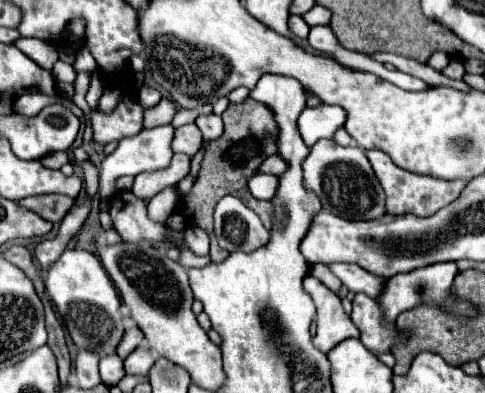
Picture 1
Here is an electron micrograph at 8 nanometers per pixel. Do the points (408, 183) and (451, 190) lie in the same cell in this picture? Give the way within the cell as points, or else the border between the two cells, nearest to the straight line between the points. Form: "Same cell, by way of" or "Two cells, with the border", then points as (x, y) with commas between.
Same cell, by way of (430, 184)

